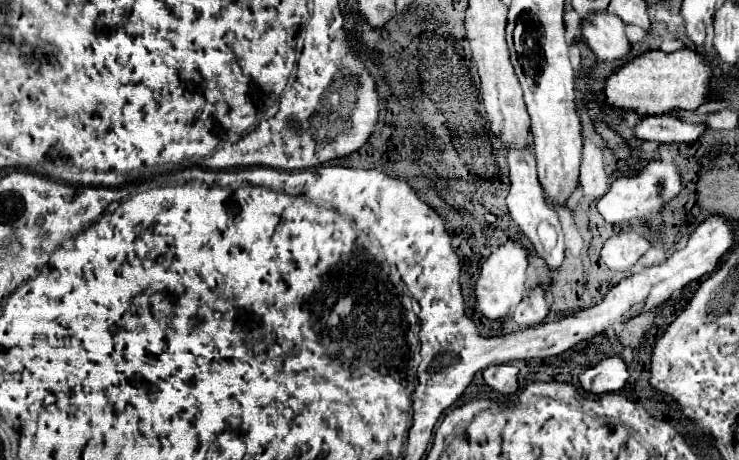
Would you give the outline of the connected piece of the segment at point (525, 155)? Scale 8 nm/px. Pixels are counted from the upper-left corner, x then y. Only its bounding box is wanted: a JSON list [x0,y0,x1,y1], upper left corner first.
[506,149,564,273]

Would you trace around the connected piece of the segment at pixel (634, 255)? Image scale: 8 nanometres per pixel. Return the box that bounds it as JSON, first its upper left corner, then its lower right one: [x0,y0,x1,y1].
[602,231,650,271]

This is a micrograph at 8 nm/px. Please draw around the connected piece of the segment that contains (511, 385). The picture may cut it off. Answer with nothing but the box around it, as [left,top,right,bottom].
[484,365,518,395]

